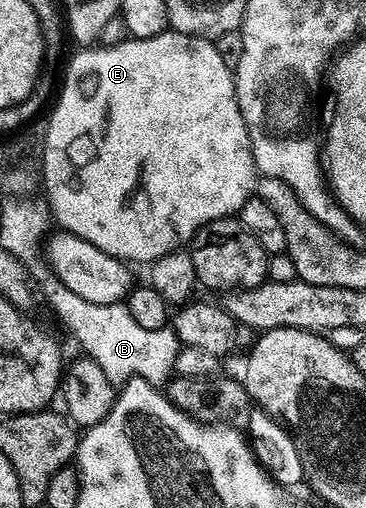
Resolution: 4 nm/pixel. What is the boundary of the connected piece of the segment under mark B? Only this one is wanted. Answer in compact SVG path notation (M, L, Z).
M41 259L31 261L30 276L37 285L42 284L49 306L56 312L59 320L68 326L80 344L80 350L102 367L106 378L113 386L122 386L134 376L142 377L157 386L171 379L174 358L180 349L176 332L171 327L147 330L132 319L123 303L104 304L86 301L63 286Z

